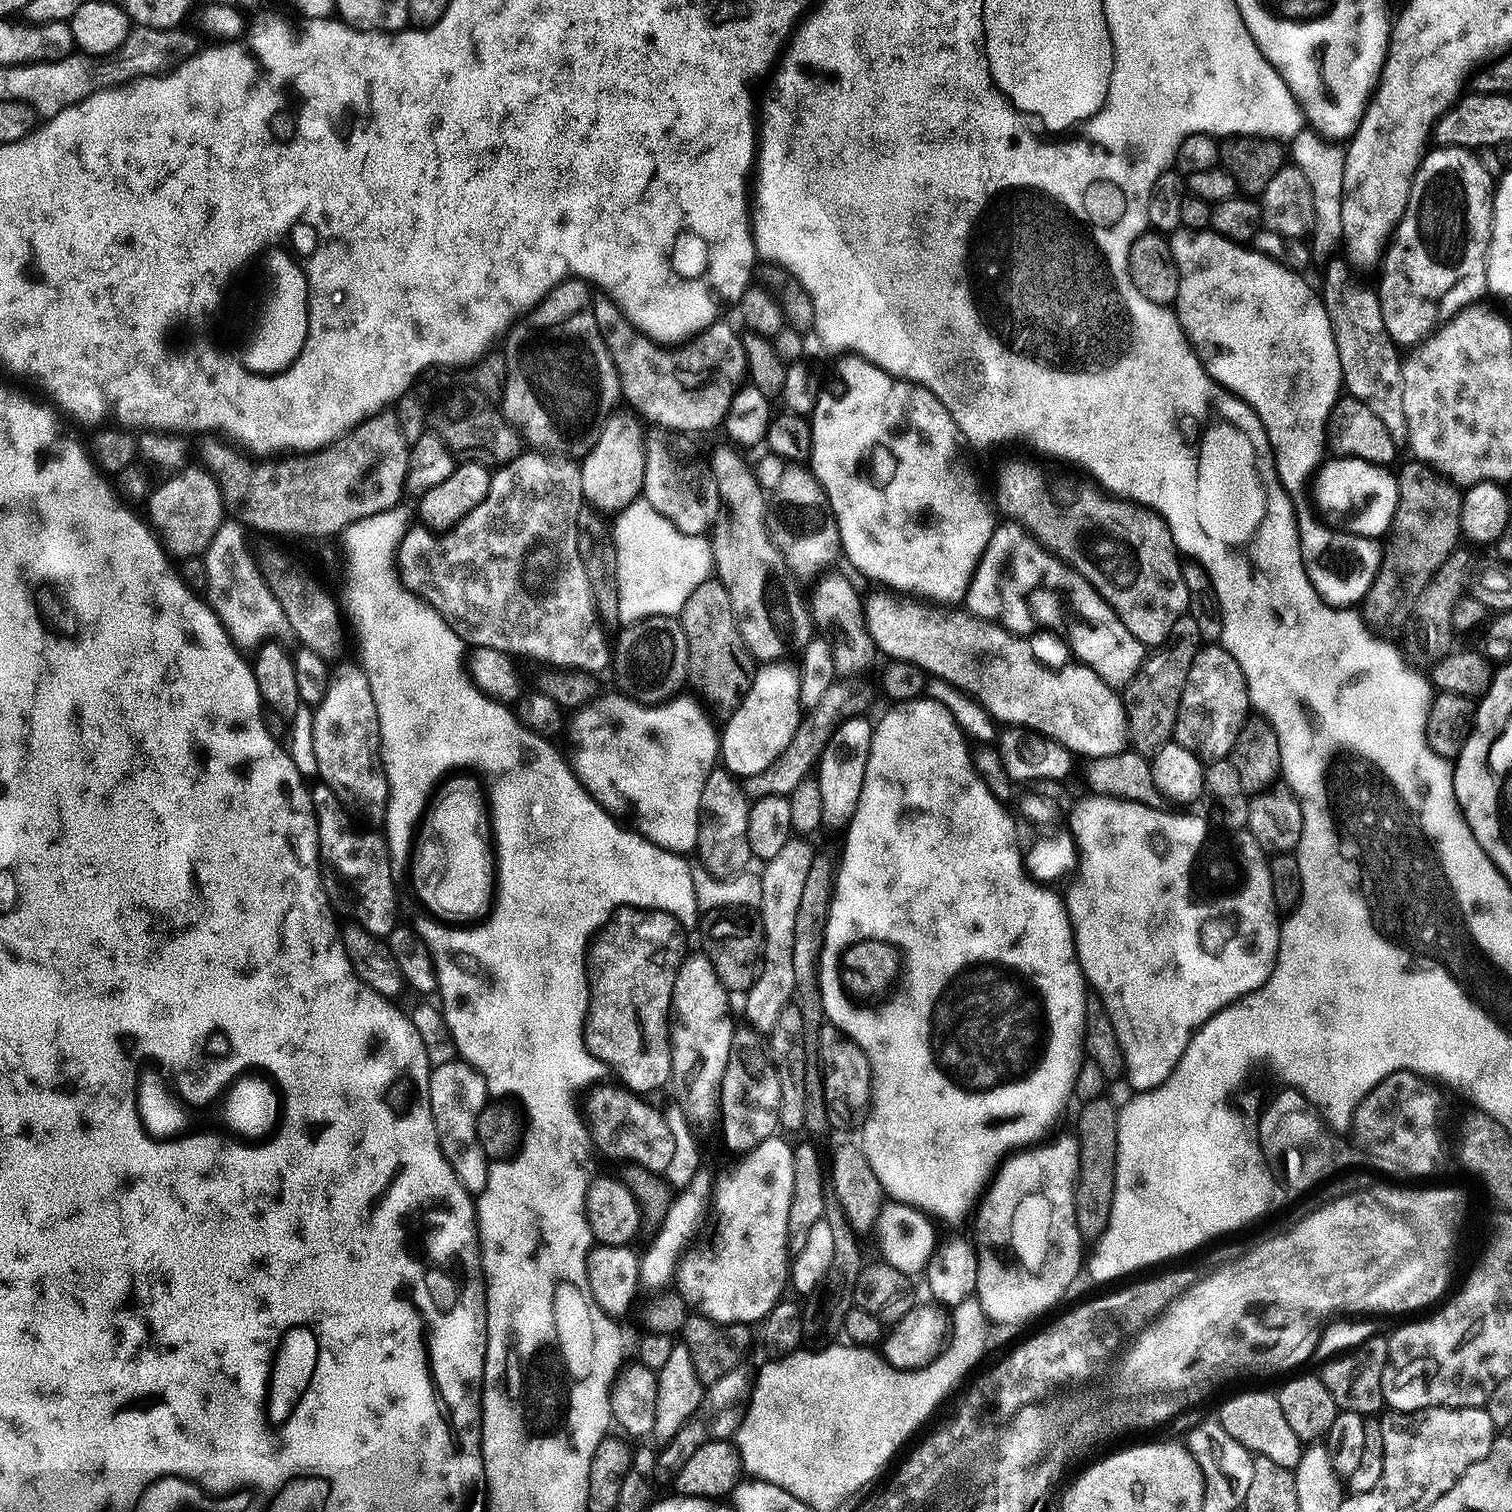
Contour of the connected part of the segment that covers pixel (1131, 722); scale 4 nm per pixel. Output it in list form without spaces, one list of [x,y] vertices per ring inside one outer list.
[[[1182,615],[1174,622],[1172,634],[1147,657],[1136,677],[1122,689],[1124,713],[1128,719],[1128,739],[1131,747],[1145,758],[1156,755],[1160,747],[1173,739],[1176,719],[1180,709],[1182,690],[1186,686],[1186,674],[1200,653],[1202,641],[1198,634],[1198,622],[1190,615]]]

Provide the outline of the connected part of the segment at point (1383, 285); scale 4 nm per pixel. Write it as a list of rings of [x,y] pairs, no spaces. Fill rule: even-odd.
[[[1436,146],[1431,150],[1425,151],[1424,158],[1421,160],[1416,175],[1412,177],[1412,189],[1408,195],[1408,205],[1402,214],[1400,224],[1387,245],[1382,257],[1382,269],[1384,273],[1380,276],[1380,309],[1382,310],[1382,322],[1388,331],[1388,338],[1397,346],[1415,346],[1429,335],[1437,326],[1449,320],[1456,313],[1475,304],[1481,299],[1480,295],[1488,292],[1488,244],[1492,240],[1492,193],[1494,191],[1494,178],[1486,171],[1480,161],[1480,156],[1471,148],[1454,148],[1451,146]]]

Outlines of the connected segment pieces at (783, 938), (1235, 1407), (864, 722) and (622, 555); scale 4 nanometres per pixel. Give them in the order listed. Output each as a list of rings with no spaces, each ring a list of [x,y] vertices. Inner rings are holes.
[[[793,838],[774,854],[763,865],[764,870],[759,873],[762,896],[758,905],[758,919],[764,931],[764,951],[755,982],[748,987],[744,1000],[744,1012],[748,1015],[747,1023],[761,1033],[771,1033],[774,1022],[778,1022],[778,1014],[787,1004],[793,1003],[796,983],[794,982],[794,917],[798,915],[798,901],[802,898],[802,889],[806,882],[806,874],[810,871],[814,849],[807,844],[807,839]]]
[[[1275,1391],[1240,1392],[1230,1397],[1220,1408],[1218,1422],[1222,1430],[1226,1430],[1226,1434],[1230,1434],[1230,1438],[1234,1438],[1234,1442],[1238,1442],[1247,1452],[1270,1458],[1270,1462],[1278,1462],[1278,1466],[1294,1470],[1304,1453],[1305,1445],[1286,1423]]]
[[[855,716],[837,723],[828,744],[821,753],[818,761],[818,781],[822,794],[822,820],[823,827],[847,829],[854,818],[854,810],[858,810],[858,798],[862,794],[862,782],[866,778],[866,758],[870,758],[870,742],[872,741],[873,721],[864,716]]]
[[[646,499],[630,502],[630,506],[615,513],[611,529],[618,558],[621,625],[637,624],[647,616],[679,617],[682,606],[686,606],[686,598],[690,598],[690,594],[713,575],[711,543],[704,536],[682,534],[674,522],[658,514]]]

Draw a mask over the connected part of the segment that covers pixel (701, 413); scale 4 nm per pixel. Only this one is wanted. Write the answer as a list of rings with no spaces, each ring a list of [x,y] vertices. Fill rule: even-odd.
[[[603,294],[593,299],[590,311],[598,322],[602,342],[606,342],[606,350],[610,350],[610,358],[618,370],[623,403],[628,403],[633,408],[629,409],[637,417],[645,421],[648,419],[649,425],[657,428],[667,428],[670,432],[685,434],[708,432],[711,428],[719,429],[723,425],[726,410],[730,410],[730,402],[736,391],[745,383],[748,371],[739,331],[735,332],[730,325],[717,322],[679,346],[661,346],[637,330],[622,314],[622,310],[618,310],[616,303]]]

